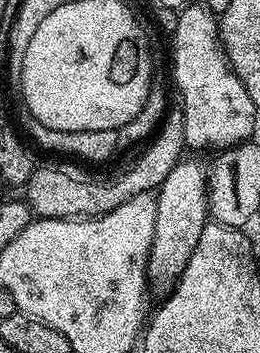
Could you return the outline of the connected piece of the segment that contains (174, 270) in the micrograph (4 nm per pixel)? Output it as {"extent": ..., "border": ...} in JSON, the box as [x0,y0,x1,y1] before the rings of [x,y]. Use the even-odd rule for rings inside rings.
{"extent":[147,158,209,297],"border":[[[184,158],[173,170],[169,178],[157,190],[155,196],[155,221],[153,222],[153,242],[147,255],[147,283],[150,291],[166,297],[175,283],[181,278],[193,250],[197,250],[197,241],[201,230],[209,223],[209,189],[207,187],[208,169],[203,168],[199,160]]]}

